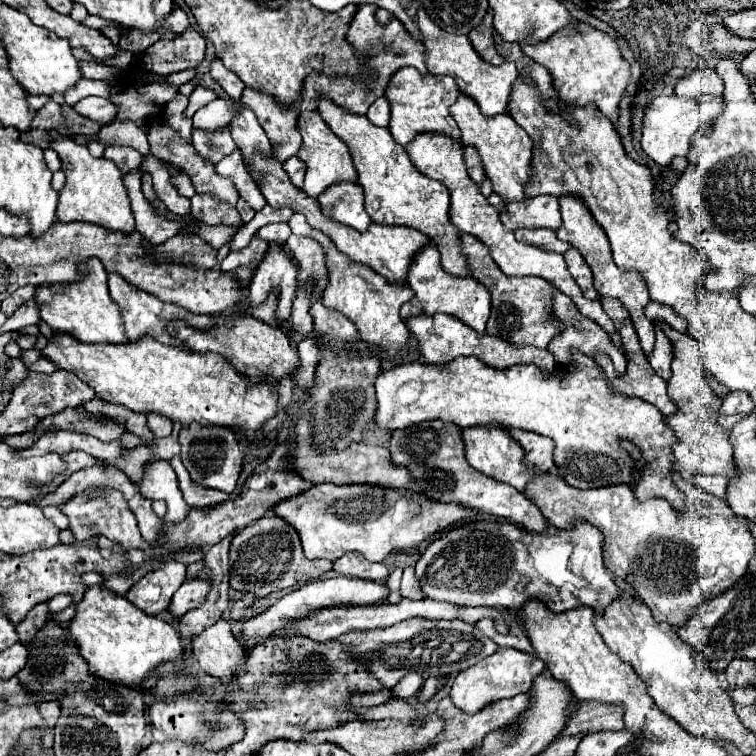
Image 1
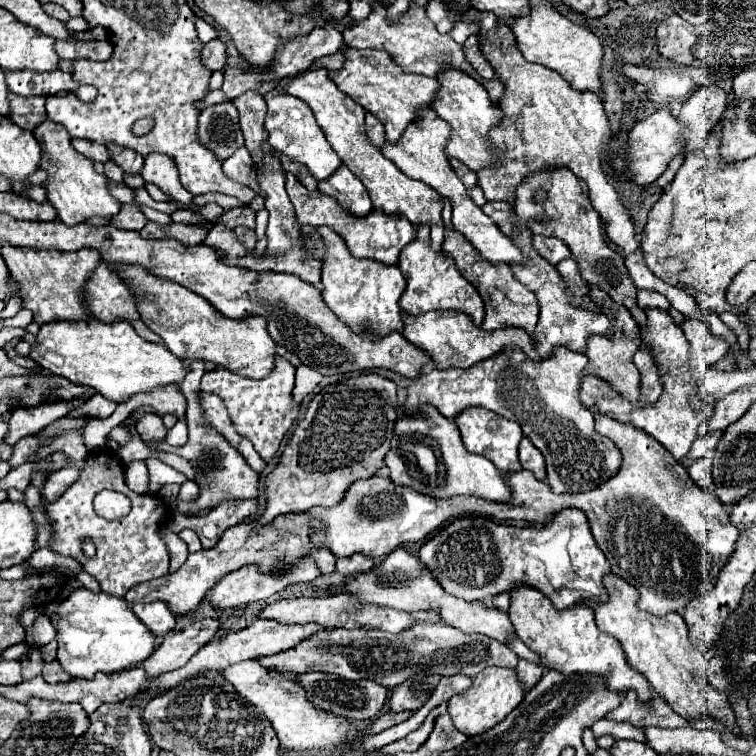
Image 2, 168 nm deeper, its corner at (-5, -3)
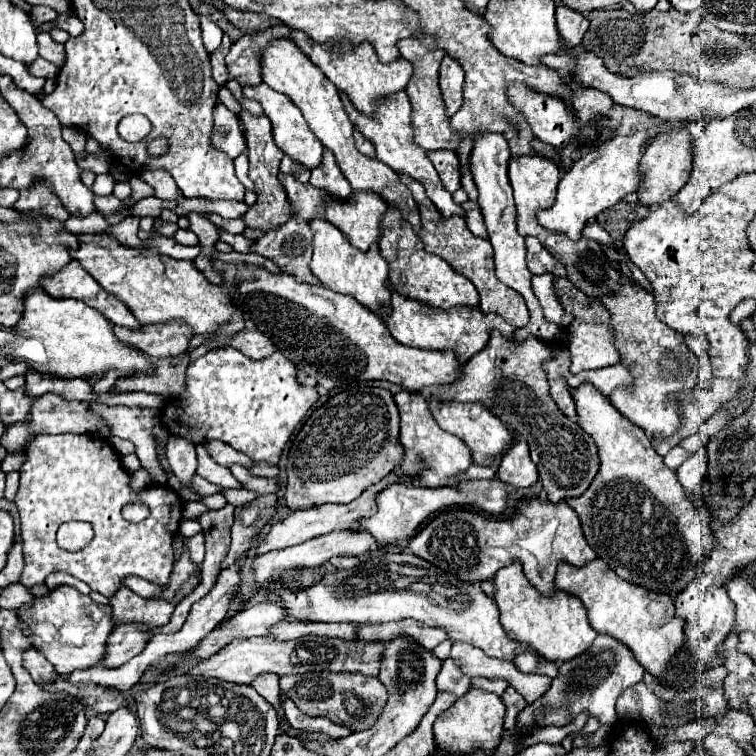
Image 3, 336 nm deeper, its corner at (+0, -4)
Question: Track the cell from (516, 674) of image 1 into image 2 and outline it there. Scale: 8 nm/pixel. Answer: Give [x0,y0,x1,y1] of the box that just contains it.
[448,666,524,736]

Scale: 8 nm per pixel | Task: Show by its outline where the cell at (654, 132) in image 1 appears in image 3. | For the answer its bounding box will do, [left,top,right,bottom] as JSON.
[539,131,647,239]

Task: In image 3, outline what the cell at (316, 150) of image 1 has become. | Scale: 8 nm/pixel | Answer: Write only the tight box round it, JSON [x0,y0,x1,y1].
[243,83,323,169]

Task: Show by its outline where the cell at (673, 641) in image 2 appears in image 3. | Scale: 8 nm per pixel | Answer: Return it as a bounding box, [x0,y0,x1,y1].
[555,557,685,679]

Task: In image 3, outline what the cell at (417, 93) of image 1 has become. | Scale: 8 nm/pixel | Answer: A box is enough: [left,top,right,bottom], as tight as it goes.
[291,29,413,115]

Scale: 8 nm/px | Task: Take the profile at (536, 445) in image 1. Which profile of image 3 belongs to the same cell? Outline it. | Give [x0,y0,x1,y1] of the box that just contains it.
[497,441,537,487]

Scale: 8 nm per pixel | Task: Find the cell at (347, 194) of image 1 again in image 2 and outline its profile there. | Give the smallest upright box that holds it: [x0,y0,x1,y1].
[318,166,372,218]

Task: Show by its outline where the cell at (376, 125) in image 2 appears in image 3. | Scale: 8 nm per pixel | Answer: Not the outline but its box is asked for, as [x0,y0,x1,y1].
[355,131,375,157]

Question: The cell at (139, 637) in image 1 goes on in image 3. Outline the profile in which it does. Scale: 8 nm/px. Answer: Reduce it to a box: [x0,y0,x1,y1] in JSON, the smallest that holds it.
[17,585,115,675]

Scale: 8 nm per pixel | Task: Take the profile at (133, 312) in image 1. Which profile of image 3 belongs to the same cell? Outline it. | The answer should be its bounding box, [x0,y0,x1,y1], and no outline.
[43,259,139,329]

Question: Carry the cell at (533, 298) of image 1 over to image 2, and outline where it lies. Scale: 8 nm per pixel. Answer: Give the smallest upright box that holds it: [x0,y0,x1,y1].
[442,200,540,340]

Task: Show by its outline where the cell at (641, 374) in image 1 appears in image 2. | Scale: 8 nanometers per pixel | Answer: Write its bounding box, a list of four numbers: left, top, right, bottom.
[586,288,642,402]

